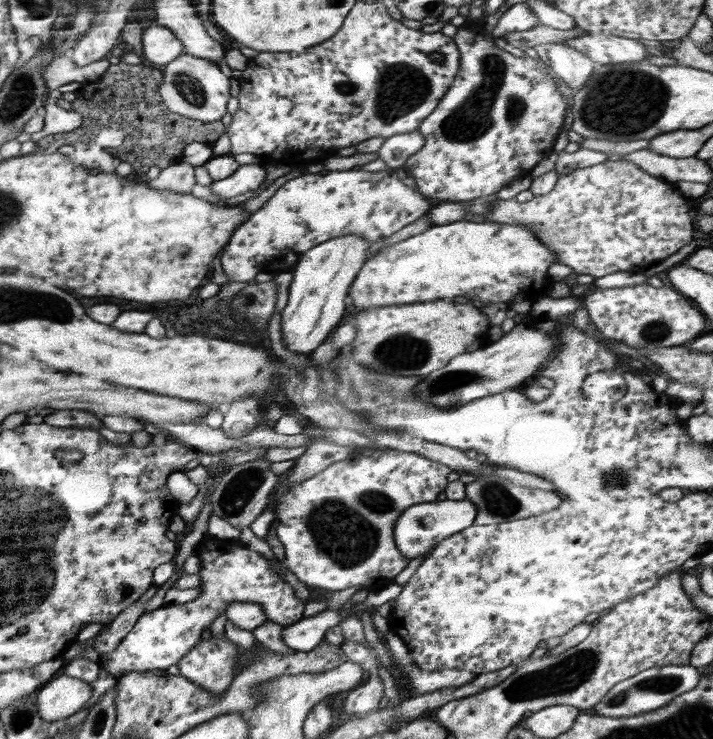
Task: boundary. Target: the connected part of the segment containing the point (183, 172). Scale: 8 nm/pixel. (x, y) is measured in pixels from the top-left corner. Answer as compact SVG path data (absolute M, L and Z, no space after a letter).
M178 160L163 168L156 179L150 181L144 179L144 183L150 188L161 191L191 193L192 186L195 184L195 170L195 166Z

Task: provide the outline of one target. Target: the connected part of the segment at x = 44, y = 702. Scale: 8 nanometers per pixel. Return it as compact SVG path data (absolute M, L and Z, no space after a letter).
M61 675L40 687L37 707L46 722L64 721L84 708L92 696L92 685L73 676Z

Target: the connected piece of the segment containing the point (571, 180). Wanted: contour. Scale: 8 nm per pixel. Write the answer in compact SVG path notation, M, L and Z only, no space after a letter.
M608 159L567 172L559 177L548 194L535 196L528 202L520 204L514 198L486 202L491 209L484 217L493 223L523 224L542 244L553 250L558 263L570 266L576 274L590 274L597 279L614 272L643 272L690 244L694 238L694 212L689 201L690 198L676 188L676 183L654 178L627 160Z

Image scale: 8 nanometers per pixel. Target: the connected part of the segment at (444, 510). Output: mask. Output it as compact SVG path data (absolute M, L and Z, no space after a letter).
M466 498L413 504L410 508L406 508L394 525L396 548L408 562L417 556L427 556L442 540L475 524L476 513L477 508Z

